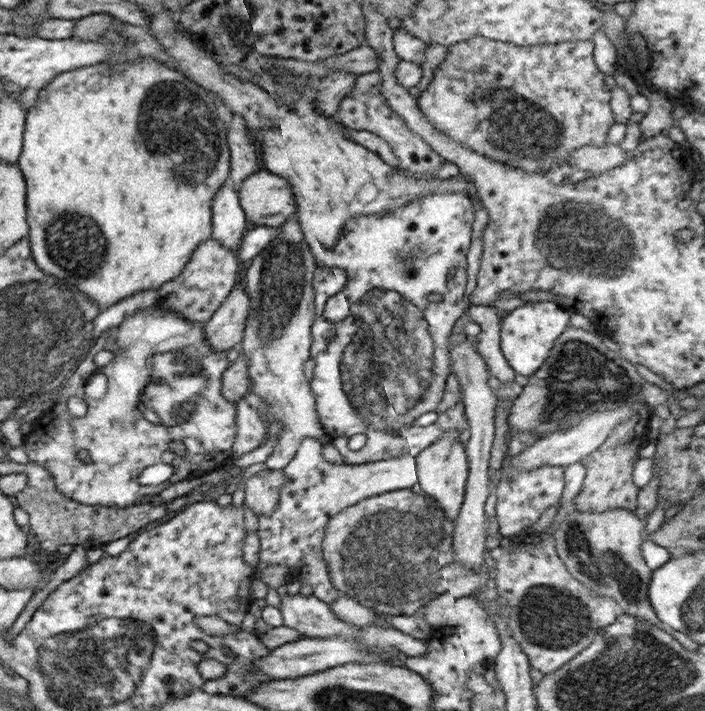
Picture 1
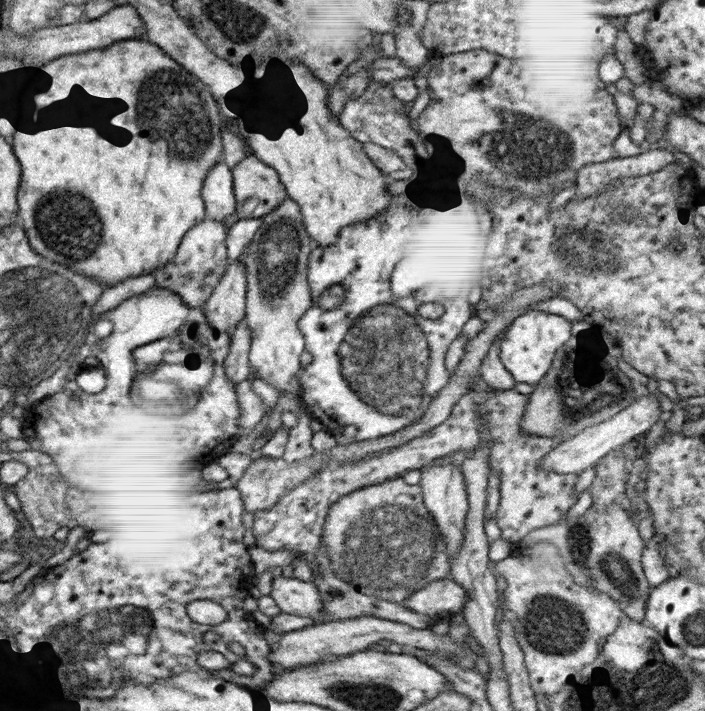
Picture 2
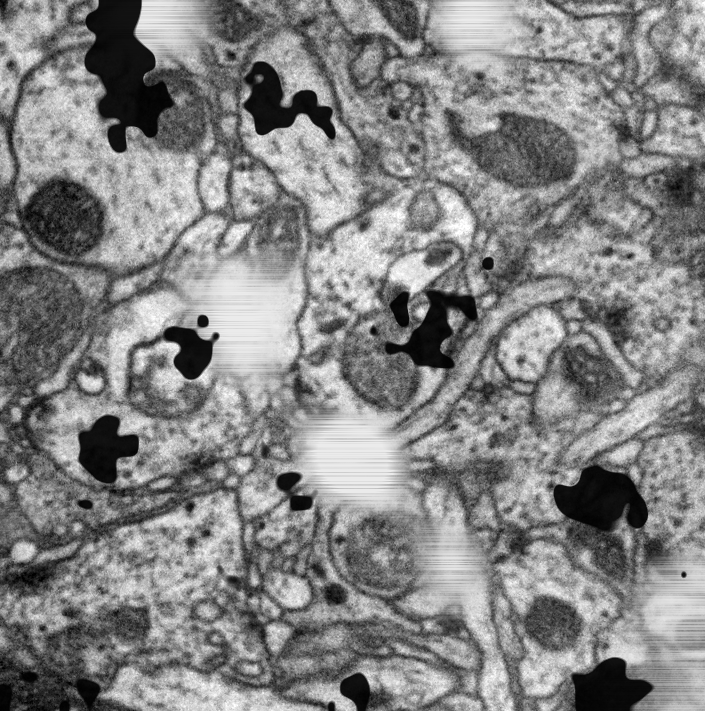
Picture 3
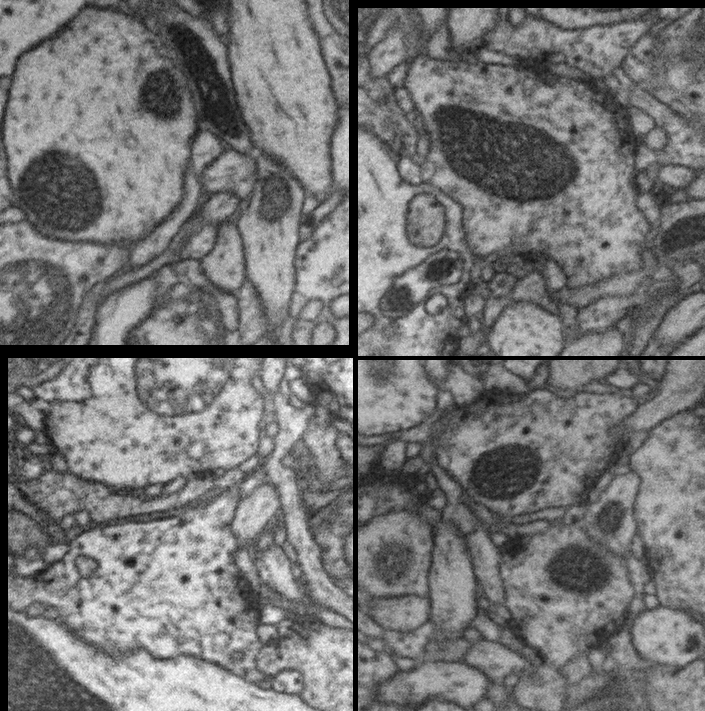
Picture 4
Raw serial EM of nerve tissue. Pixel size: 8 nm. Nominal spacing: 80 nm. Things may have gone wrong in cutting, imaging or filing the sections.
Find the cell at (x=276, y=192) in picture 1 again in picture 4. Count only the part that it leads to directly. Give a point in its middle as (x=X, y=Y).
(x=232, y=172)

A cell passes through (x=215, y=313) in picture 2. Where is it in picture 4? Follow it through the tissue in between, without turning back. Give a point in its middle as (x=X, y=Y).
(x=225, y=265)

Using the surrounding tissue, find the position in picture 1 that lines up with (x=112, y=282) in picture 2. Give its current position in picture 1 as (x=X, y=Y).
(x=116, y=294)

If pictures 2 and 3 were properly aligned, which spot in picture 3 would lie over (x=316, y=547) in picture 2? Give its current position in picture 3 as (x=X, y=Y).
(x=316, y=547)

